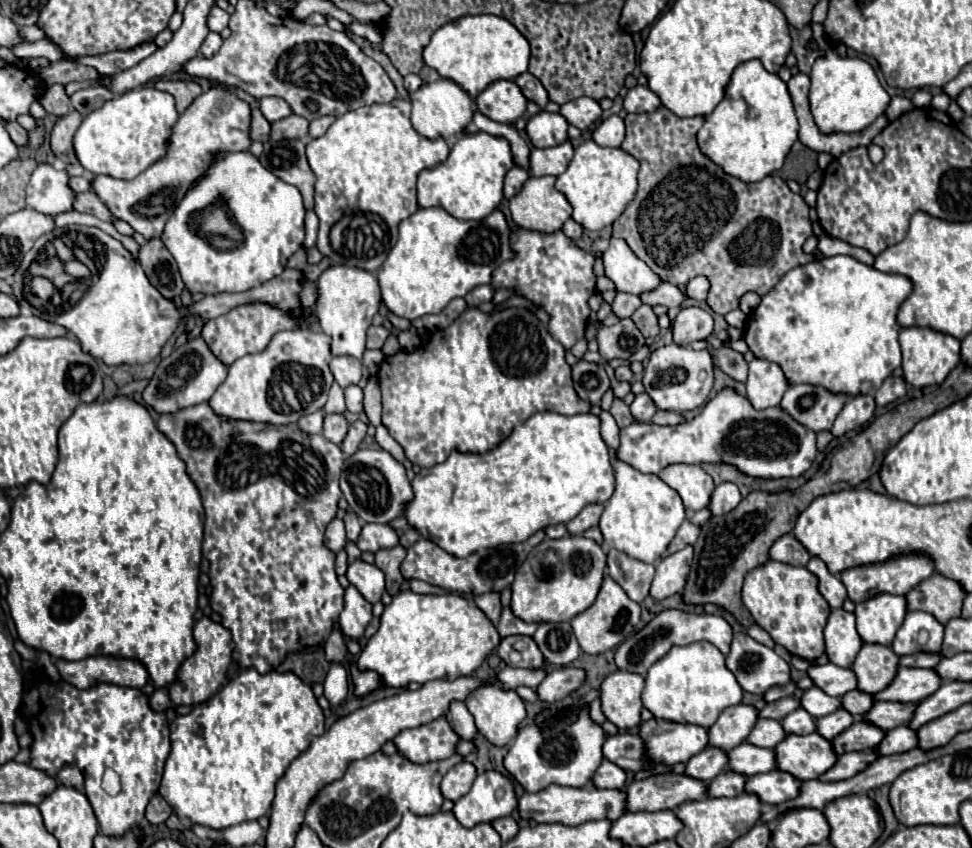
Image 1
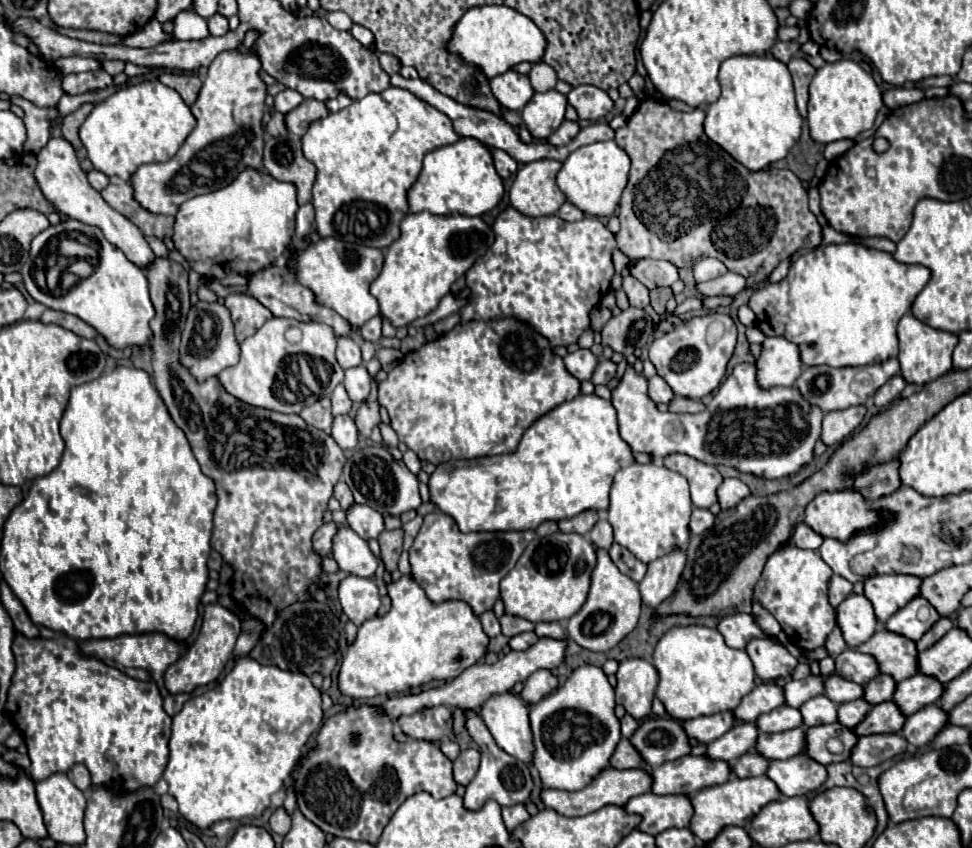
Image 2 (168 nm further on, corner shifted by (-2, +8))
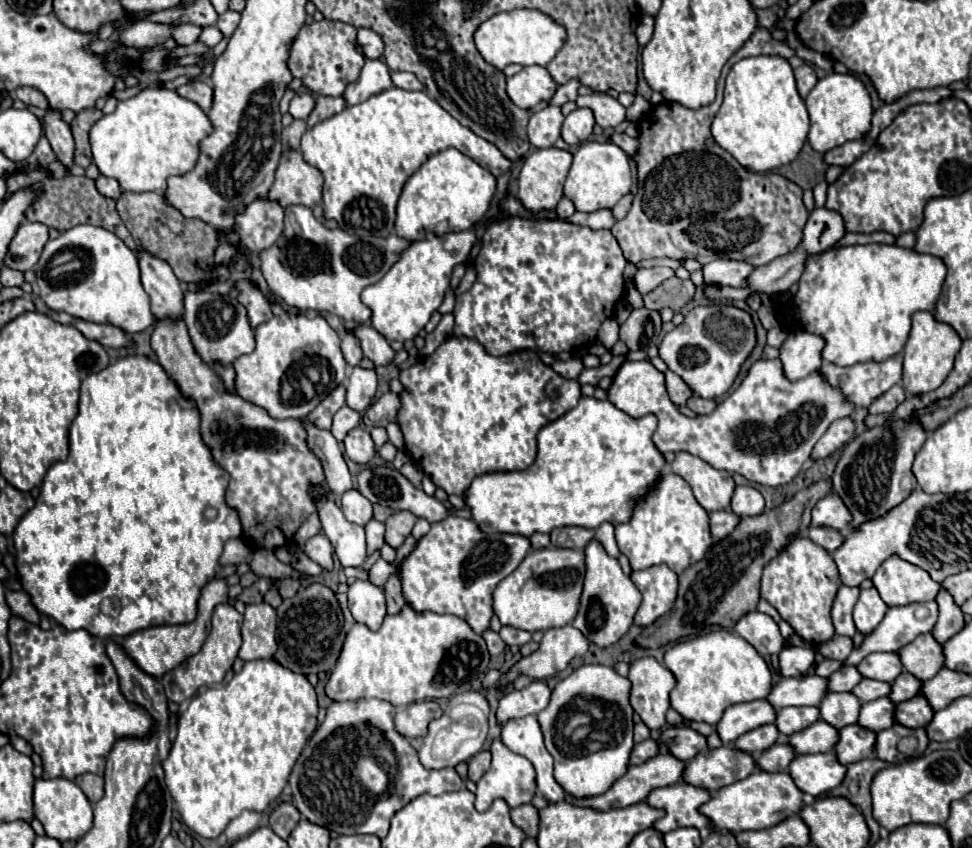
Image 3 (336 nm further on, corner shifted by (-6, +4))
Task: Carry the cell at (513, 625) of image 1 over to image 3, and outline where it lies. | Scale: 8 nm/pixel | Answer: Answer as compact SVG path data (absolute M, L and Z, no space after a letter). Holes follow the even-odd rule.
M502 626L500 638L502 638L508 646L522 646L522 644L526 644L526 642L532 640L532 634L524 632L524 630L516 630L516 628L512 628L512 626Z

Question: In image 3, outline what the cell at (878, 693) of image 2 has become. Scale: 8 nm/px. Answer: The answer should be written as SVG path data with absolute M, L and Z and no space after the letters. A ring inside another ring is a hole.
M902 672L896 682L892 682L892 694L890 694L890 700L894 704L900 704L900 702L906 702L910 698L914 698L920 690L922 690L922 680L918 680L916 676L912 676L910 672Z

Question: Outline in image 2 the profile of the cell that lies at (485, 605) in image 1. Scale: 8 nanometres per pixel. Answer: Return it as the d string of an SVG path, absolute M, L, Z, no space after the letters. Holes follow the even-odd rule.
M486 610L486 612L480 616L480 622L482 622L482 626L484 626L484 632L486 632L490 638L496 636L496 634L500 634L500 622L498 622L494 610Z

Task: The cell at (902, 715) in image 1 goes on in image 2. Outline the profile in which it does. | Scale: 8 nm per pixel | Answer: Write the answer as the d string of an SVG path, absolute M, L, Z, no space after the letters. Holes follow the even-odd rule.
M916 674L896 684L892 702L898 706L898 710L904 716L908 716L908 714L914 714L916 710L922 710L924 706L934 704L940 698L942 688L944 686L934 678L924 678L922 674Z

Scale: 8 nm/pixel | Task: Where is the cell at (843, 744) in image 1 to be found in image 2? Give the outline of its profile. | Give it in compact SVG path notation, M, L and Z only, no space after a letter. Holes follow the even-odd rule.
M882 702L876 704L866 718L854 728L856 736L870 736L870 734L894 734L900 732L904 724L904 716L892 702Z

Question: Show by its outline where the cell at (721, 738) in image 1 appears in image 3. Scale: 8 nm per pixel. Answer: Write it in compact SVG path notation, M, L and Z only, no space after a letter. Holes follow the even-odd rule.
M806 674L802 678L782 678L768 694L768 700L776 708L818 706L826 694L828 678L818 674Z

